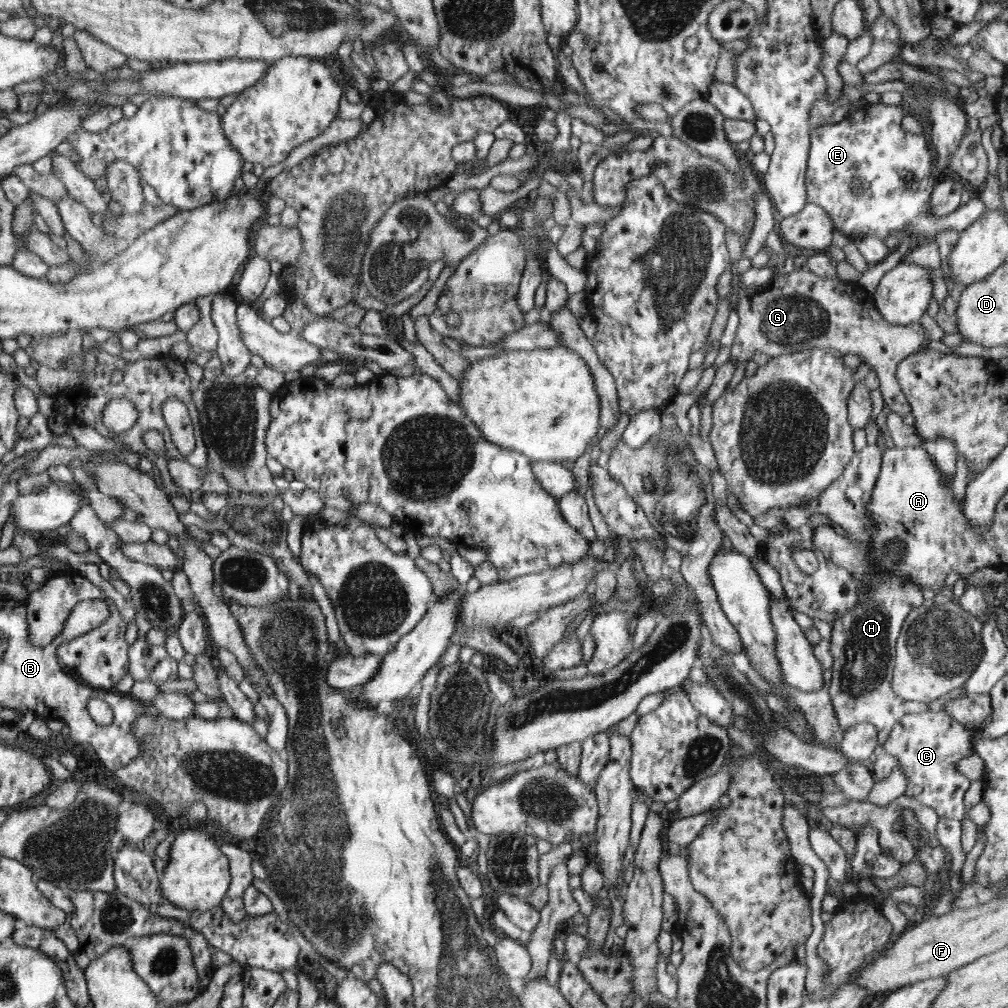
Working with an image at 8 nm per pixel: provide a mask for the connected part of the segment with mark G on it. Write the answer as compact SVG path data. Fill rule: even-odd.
M800 269L782 273L761 287L749 289L739 286L737 301L735 310L739 315L739 324L730 353L730 360L736 362L737 366L754 358L756 351L764 353L768 358L808 349L834 349L844 355L856 354L864 363L872 366L878 375L886 411L899 414L902 418L911 412L910 404L897 381L896 368L904 358L923 350L927 335L920 321L908 326L892 326L875 309L872 294L867 293L857 282L843 282L837 276L832 278Z

